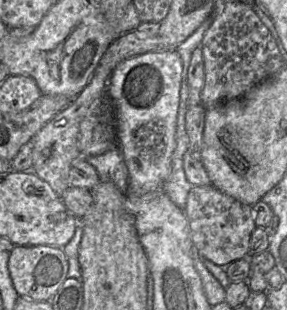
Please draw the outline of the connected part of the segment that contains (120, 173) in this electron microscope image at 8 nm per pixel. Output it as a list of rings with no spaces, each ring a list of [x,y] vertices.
[[[118,147],[104,154],[85,158],[99,173],[101,181],[113,183],[123,194],[128,192],[128,169]]]

